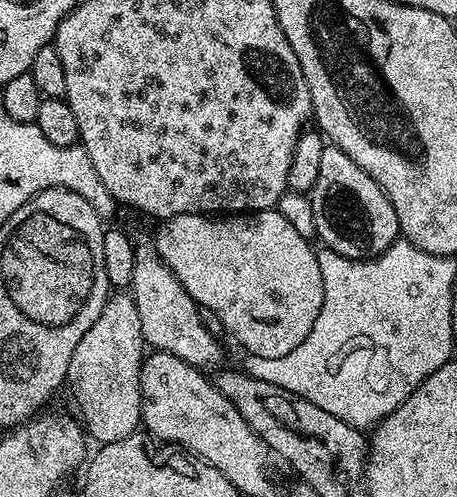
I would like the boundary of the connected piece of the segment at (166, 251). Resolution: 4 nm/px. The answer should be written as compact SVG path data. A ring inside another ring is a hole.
M277 208L235 212L230 216L178 214L160 221L158 226L153 245L160 260L177 276L191 299L216 318L220 327L244 346L247 354L266 358L285 356L309 336L309 328L313 328L325 296L321 268L317 268L317 253L311 250L312 243L300 236Z

